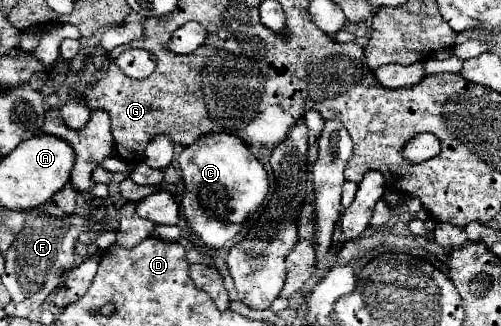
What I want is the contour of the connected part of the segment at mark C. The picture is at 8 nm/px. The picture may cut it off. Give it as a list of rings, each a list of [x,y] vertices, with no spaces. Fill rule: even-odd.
[[[207,133],[199,137],[181,151],[177,163],[185,183],[183,215],[193,233],[213,249],[229,243],[241,231],[241,223],[257,211],[269,191],[265,167],[239,137],[229,133]]]

